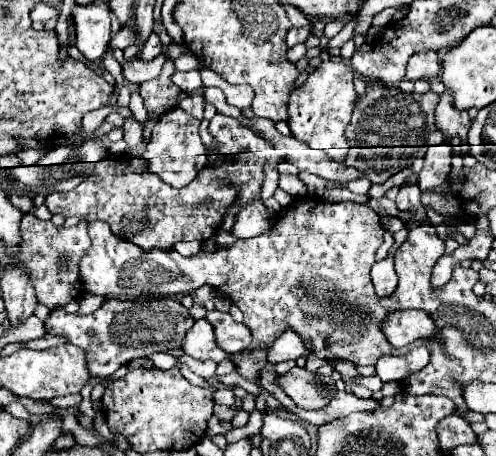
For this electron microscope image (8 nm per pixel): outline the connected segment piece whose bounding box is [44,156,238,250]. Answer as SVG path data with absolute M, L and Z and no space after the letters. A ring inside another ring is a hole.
M110 156L100 160L94 166L94 174L90 174L74 190L48 194L44 204L52 214L104 220L110 224L114 234L140 246L142 250L172 250L176 242L204 242L218 232L224 212L234 202L238 192L234 186L222 186L224 178L224 168L214 170L206 166L188 186L176 190L172 186L166 186L156 174L152 174L142 158ZM202 198L210 198L212 206L198 208L196 204Z

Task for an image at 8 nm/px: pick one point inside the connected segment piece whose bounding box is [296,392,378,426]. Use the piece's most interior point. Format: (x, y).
(345, 403)

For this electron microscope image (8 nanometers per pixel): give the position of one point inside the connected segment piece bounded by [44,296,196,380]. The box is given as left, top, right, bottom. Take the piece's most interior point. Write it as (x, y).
(120, 330)

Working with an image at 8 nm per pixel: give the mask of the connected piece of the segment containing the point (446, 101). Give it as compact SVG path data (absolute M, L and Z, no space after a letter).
M446 90L440 96L438 108L436 108L436 126L446 138L450 138L450 136L466 138L466 134L470 130L468 112L456 110L456 106L452 106L452 90Z

